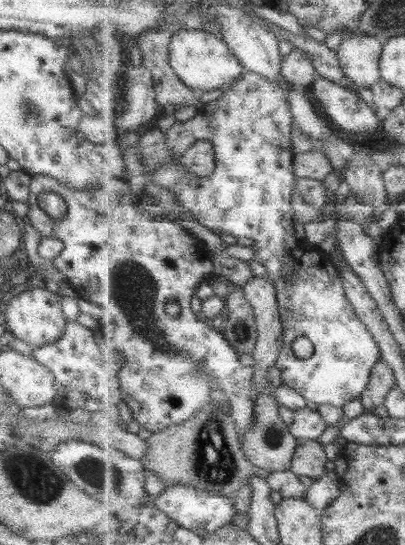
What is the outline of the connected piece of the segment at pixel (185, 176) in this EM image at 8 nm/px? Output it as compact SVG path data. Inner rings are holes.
M247 71L241 76L238 82L235 82L229 88L223 90L222 95L216 100L209 102L200 108L194 117L187 121L176 121L176 124L174 124L168 132L165 132L166 144L171 148L172 152L176 153L176 155L182 155L182 153L186 152L195 142L209 140L214 145L215 159L217 160L218 166L217 170L214 170L214 174L210 174L210 176L206 176L206 178L193 179L192 176L182 168L182 166L168 164L168 166L164 166L162 170L158 170L158 172L154 174L152 182L160 185L164 190L166 189L169 192L173 192L173 194L175 194L173 200L177 198L177 200L179 200L179 204L183 208L187 208L189 212L193 214L193 219L198 221L200 224L208 226L218 233L230 234L236 238L244 236L254 240L254 245L250 247L255 247L255 250L257 250L257 257L255 260L265 267L265 270L267 271L265 277L269 278L277 287L278 307L280 307L281 323L283 326L283 333L281 336L283 339L283 345L281 346L281 353L277 360L277 368L281 371L282 383L296 389L300 394L302 394L302 396L305 396L307 400L315 402L318 405L333 404L334 406L342 407L346 402L350 402L350 400L354 400L358 398L358 396L362 396L362 394L364 394L365 390L369 386L374 365L377 365L378 361L383 360L383 354L381 353L381 347L376 340L374 340L373 334L368 330L365 323L361 321L354 306L350 304L346 295L344 283L341 279L341 271L331 262L329 254L324 253L320 248L310 244L306 239L301 241L296 238L296 226L294 226L294 223L297 216L295 216L294 207L291 203L293 201L293 194L296 192L295 185L297 184L297 176L294 175L295 169L293 166L293 158L296 154L292 147L292 140L290 140L290 138L292 138L292 128L290 128L290 124L295 122L295 120L293 117L293 111L289 104L288 92L286 92L284 88L280 88L278 84L274 84L274 82L270 82L264 77L265 76L263 74ZM298 336L305 336L314 346L312 355L307 359L297 358L296 354L292 352L292 342L294 342Z

